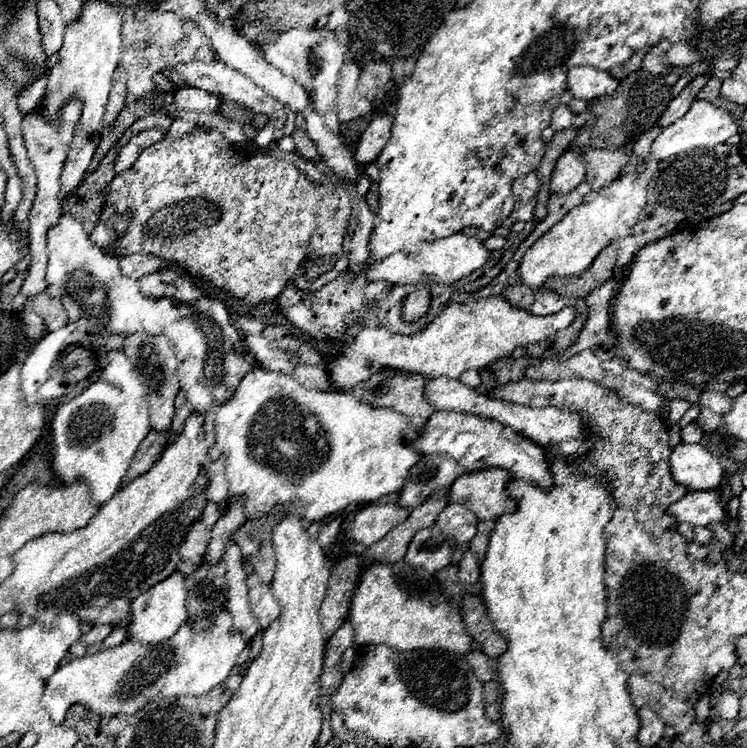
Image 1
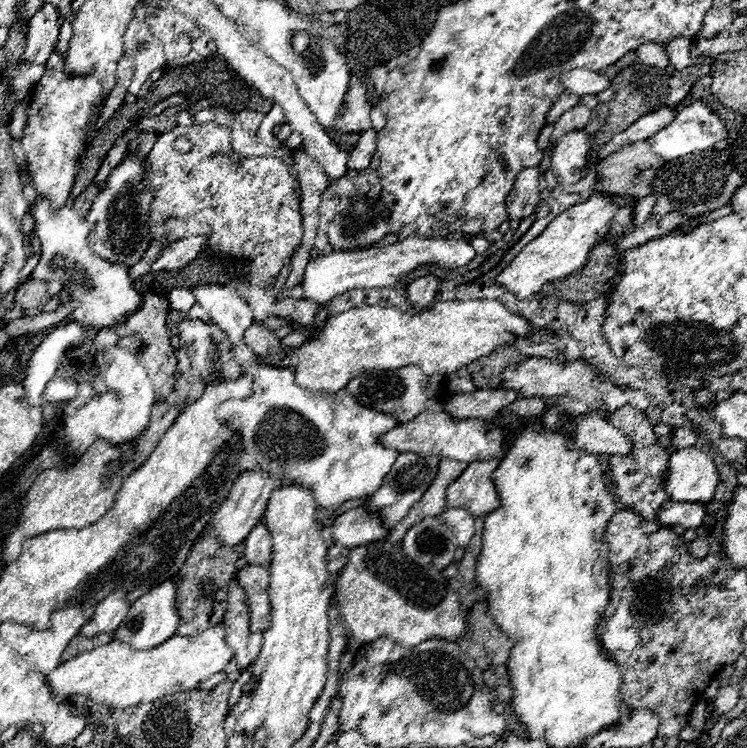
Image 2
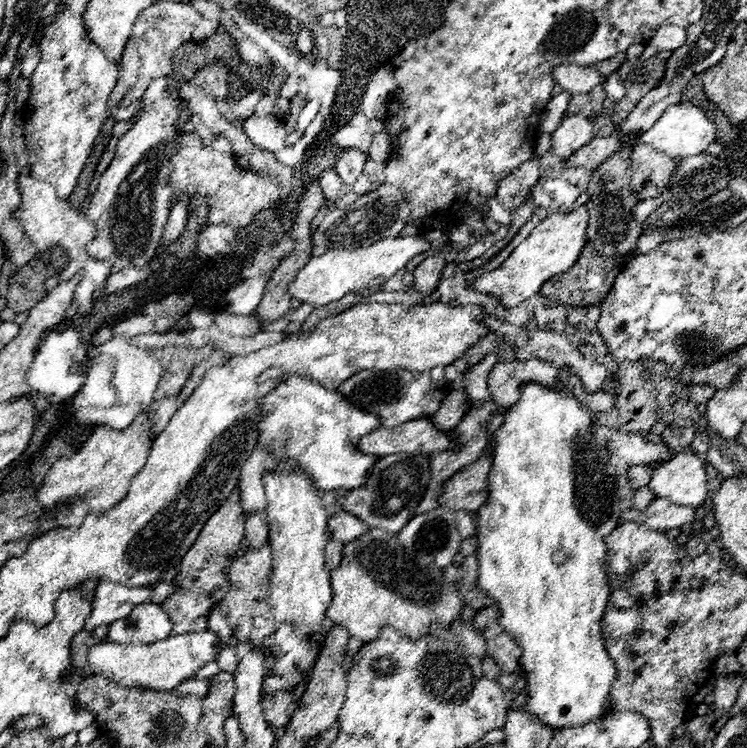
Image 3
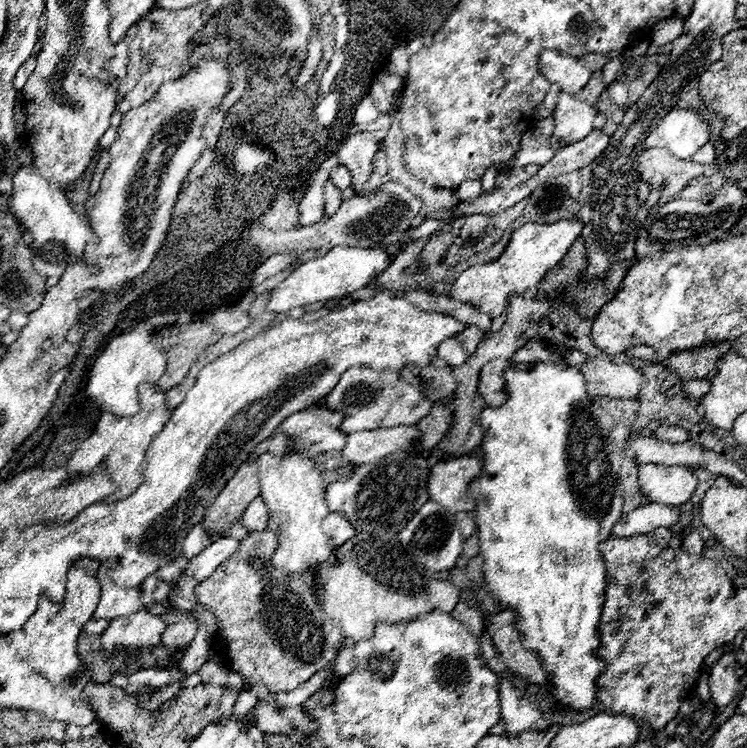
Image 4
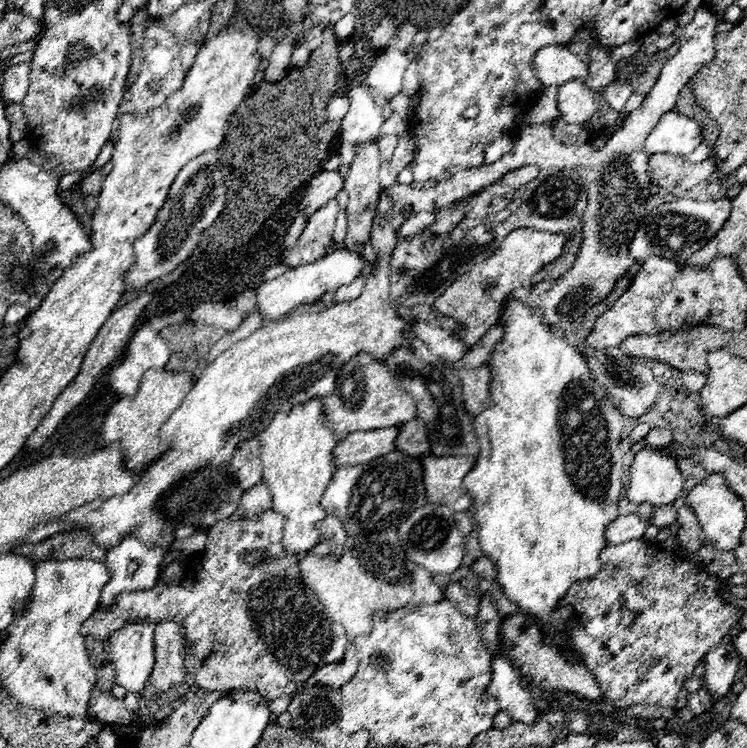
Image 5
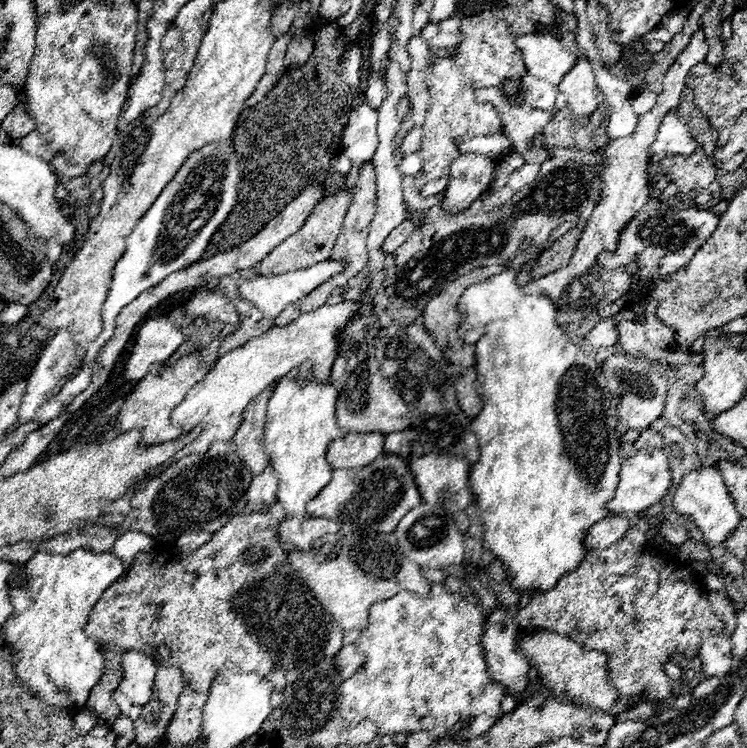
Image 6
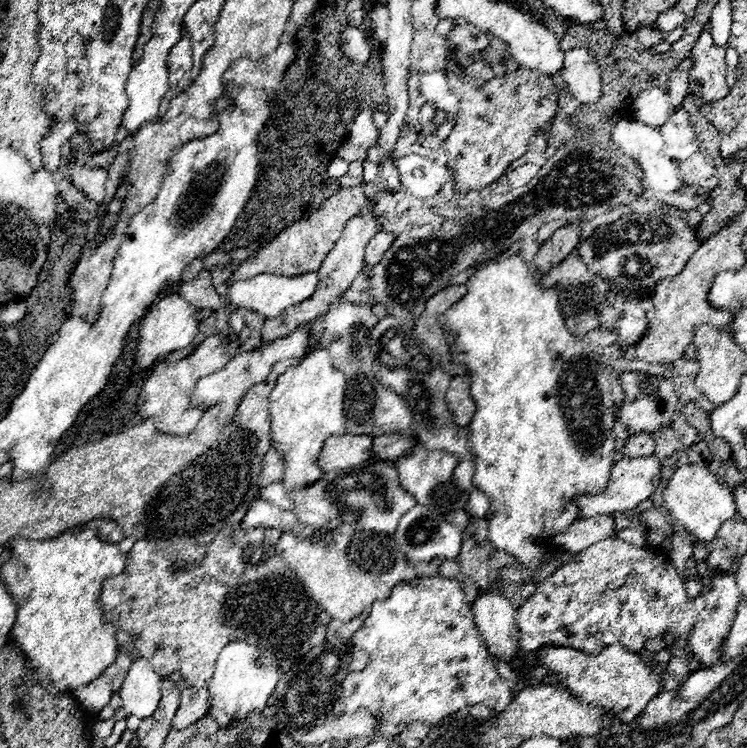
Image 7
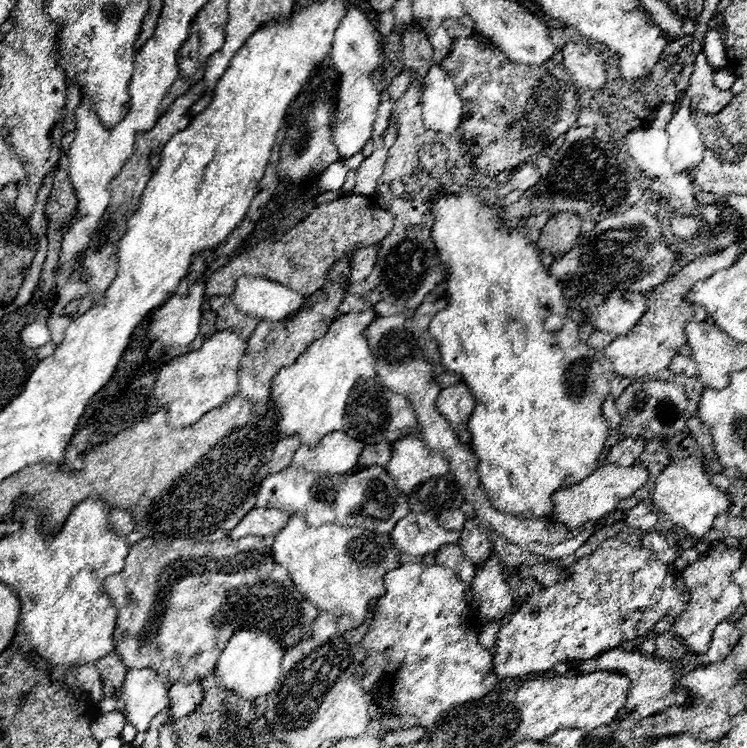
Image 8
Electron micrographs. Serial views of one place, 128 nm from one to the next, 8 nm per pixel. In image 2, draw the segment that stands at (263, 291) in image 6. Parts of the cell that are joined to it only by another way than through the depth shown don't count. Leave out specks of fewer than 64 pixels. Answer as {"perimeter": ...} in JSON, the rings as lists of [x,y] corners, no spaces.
{"perimeter":[[[410,236],[402,242],[362,252],[336,252],[308,262],[302,280],[304,298],[326,304],[336,294],[344,294],[352,288],[390,288],[422,264],[436,264],[446,270],[456,270],[460,266],[466,266],[474,256],[476,250],[470,246],[470,242],[454,238],[440,240],[440,238],[418,238],[418,236]]]}

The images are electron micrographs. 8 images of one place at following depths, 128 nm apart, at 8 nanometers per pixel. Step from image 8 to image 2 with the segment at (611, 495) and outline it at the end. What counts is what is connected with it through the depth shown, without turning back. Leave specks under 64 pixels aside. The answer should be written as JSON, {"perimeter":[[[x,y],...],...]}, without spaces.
{"perimeter":[[[694,446],[672,452],[666,492],[674,502],[710,502],[716,484],[718,470],[708,454]]]}

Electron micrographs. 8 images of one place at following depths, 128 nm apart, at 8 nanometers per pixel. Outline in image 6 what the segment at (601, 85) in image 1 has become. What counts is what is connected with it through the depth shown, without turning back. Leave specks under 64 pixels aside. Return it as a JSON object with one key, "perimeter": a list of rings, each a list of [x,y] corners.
{"perimeter":[[[536,32],[526,34],[516,40],[518,50],[522,52],[526,70],[532,76],[544,78],[550,84],[562,82],[566,72],[578,62],[578,56],[566,50],[552,34],[548,32]]]}

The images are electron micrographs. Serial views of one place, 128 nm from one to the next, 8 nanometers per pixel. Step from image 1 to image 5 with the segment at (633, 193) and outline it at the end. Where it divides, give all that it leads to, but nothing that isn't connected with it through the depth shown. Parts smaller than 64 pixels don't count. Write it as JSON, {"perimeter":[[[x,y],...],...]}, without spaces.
{"perimeter":[[[522,228],[510,232],[506,240],[500,244],[498,252],[494,256],[486,258],[484,262],[474,264],[464,276],[460,276],[438,300],[434,302],[434,310],[438,310],[440,316],[452,316],[458,322],[464,324],[464,330],[460,332],[460,340],[472,348],[494,324],[500,312],[502,300],[514,290],[514,288],[530,288],[532,286],[532,276],[546,264],[550,264],[554,258],[558,258],[564,250],[568,236],[566,234],[552,234],[552,232],[542,232],[542,230],[532,230],[532,228]]]}

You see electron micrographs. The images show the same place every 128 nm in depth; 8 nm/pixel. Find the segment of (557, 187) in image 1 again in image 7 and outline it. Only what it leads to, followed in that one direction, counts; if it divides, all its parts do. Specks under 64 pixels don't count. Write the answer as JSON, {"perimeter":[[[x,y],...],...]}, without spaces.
{"perimeter":[[[580,46],[566,52],[562,80],[566,92],[572,94],[582,106],[590,106],[600,100],[602,72],[588,48]]]}

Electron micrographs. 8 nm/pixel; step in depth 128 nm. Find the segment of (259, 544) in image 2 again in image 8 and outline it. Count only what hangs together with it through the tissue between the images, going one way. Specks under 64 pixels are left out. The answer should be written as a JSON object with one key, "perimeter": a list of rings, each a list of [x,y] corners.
{"perimeter":[[[282,438],[276,448],[274,448],[274,454],[270,458],[270,472],[280,472],[282,468],[290,466],[292,458],[294,458],[294,452],[298,450],[300,442],[298,438]]]}

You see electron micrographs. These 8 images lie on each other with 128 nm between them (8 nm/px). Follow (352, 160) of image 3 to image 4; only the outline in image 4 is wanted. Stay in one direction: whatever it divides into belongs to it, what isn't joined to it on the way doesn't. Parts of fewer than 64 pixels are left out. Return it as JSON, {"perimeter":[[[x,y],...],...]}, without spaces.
{"perimeter":[[[338,164],[338,166],[334,166],[334,168],[330,170],[330,180],[332,180],[340,190],[346,190],[346,188],[350,188],[350,184],[352,184],[352,174],[348,172],[348,168],[346,168],[344,164]]]}

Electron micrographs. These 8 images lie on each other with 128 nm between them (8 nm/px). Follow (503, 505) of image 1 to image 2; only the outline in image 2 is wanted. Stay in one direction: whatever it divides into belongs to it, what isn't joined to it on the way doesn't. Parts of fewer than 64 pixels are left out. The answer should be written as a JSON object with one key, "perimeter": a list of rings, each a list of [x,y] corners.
{"perimeter":[[[498,460],[472,462],[446,490],[446,508],[466,508],[470,514],[486,516],[500,506],[492,474]]]}

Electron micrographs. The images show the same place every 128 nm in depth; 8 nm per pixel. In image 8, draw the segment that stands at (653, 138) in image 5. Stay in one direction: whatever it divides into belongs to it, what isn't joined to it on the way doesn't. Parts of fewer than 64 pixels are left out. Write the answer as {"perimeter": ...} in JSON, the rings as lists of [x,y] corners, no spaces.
{"perimeter":[[[686,96],[682,98],[680,108],[672,116],[666,134],[670,138],[670,156],[674,160],[674,170],[688,170],[696,166],[702,160],[702,154],[706,150],[704,138],[696,122],[692,120],[690,104],[686,104]]]}

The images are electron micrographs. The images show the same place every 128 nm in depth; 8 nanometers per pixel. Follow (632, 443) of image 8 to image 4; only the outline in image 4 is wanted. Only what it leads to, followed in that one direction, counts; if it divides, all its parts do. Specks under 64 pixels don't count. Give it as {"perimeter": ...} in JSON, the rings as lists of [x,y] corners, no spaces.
{"perimeter":[[[660,426],[654,432],[654,438],[664,440],[664,442],[686,442],[686,440],[690,440],[688,432],[684,428],[678,428],[678,426]]]}

